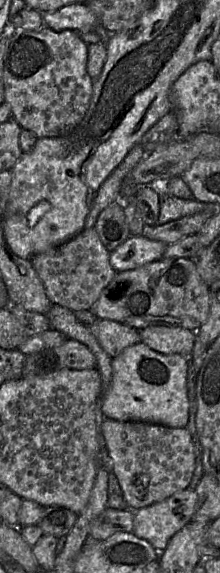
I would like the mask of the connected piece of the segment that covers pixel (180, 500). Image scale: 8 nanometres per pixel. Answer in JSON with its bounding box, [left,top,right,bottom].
[133,489,196,554]

